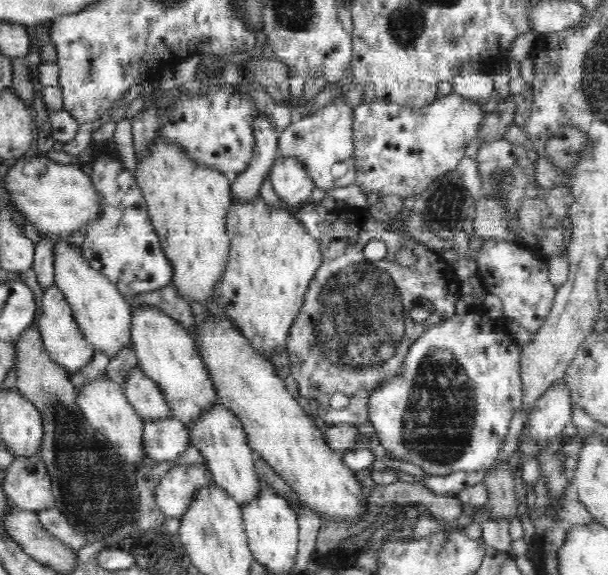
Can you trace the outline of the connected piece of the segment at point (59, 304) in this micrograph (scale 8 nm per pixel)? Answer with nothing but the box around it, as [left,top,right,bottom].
[37,284,95,374]

